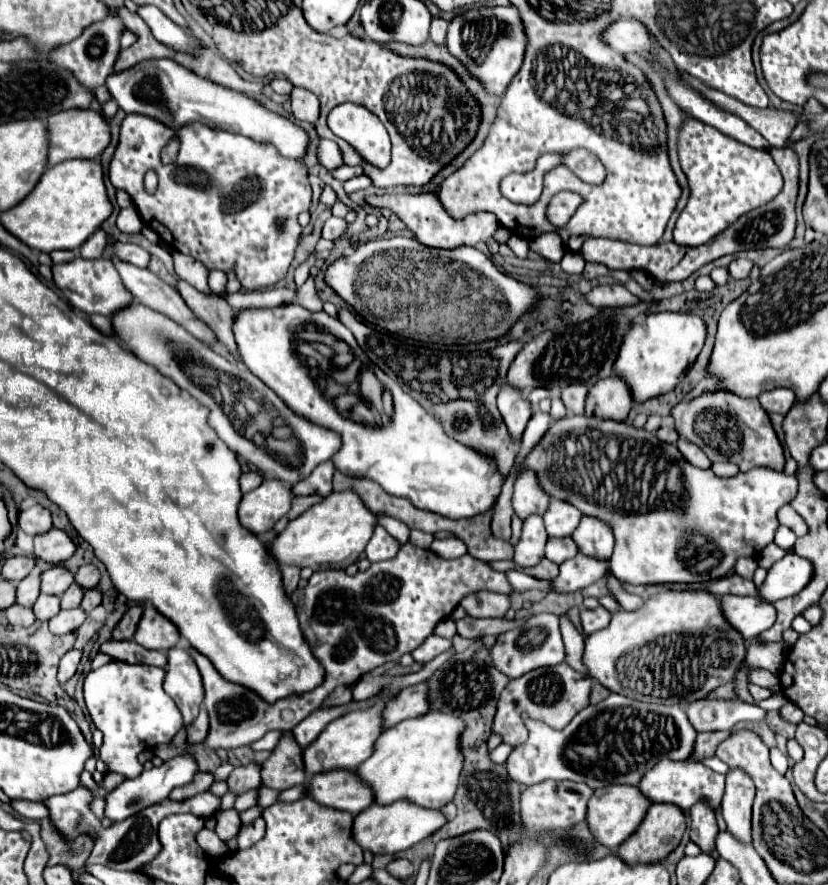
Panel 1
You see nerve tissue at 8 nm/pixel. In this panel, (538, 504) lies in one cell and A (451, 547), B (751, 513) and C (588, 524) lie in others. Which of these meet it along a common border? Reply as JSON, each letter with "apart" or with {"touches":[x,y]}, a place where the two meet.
{"A":"apart","B":{"touches":[538,479]},"C":"apart"}

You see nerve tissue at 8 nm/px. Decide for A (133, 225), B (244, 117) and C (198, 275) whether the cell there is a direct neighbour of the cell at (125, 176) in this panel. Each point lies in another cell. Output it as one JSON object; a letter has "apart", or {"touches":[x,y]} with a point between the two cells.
{"A":{"touches":[139,214]},"B":{"touches":[244,136]},"C":{"touches":[192,258]}}

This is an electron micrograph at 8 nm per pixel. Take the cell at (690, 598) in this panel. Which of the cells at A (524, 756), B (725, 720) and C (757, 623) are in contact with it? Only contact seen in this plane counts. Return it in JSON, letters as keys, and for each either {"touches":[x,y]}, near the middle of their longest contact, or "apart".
{"A":{"touches":[646,701]},"B":{"touches":[694,700]},"C":{"touches":[728,622]}}

